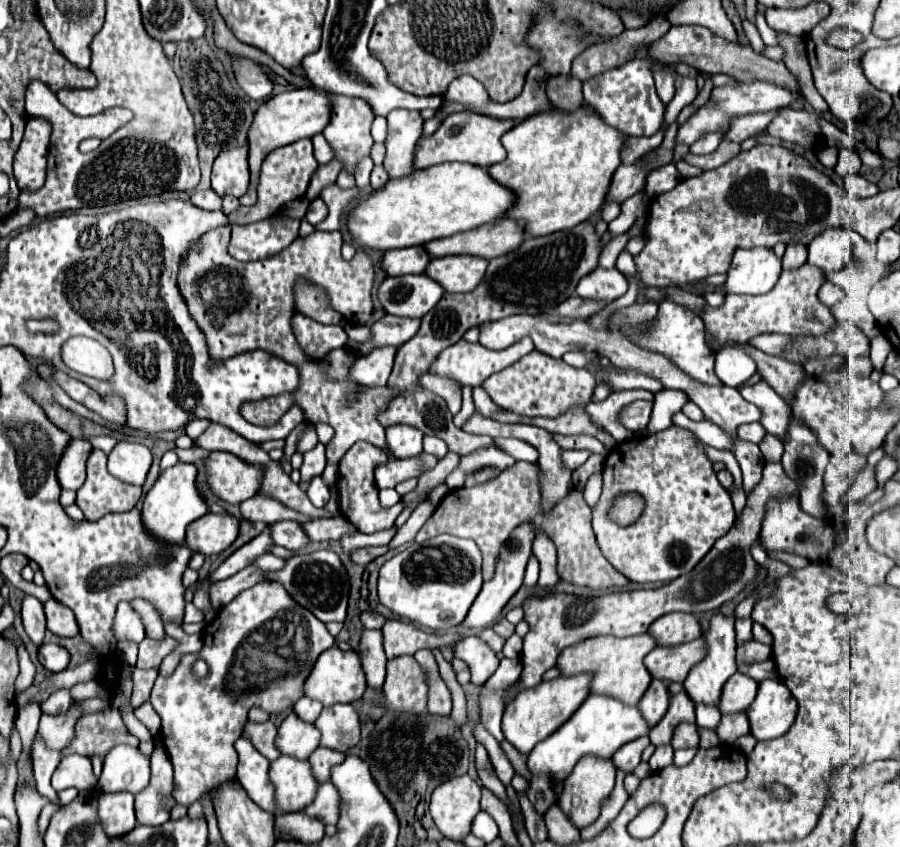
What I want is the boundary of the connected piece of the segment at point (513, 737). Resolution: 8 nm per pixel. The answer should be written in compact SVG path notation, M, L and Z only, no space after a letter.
M576 674L576 676L560 676L550 682L542 682L534 688L522 690L512 704L506 706L502 716L502 732L504 738L520 752L530 754L530 750L548 738L552 732L556 732L576 710L578 706L588 698L590 690L590 674Z

